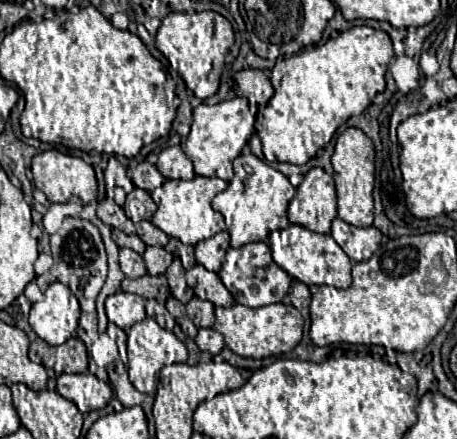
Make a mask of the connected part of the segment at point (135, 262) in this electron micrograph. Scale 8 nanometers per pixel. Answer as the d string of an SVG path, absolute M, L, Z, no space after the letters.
M133 249L119 251L119 265L121 265L121 271L125 273L125 277L129 277L129 279L137 279L147 273L143 257L139 253L135 253Z

